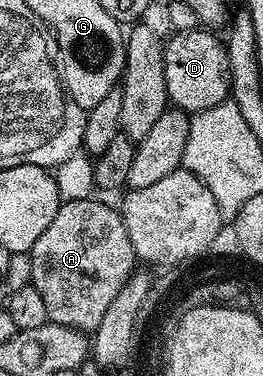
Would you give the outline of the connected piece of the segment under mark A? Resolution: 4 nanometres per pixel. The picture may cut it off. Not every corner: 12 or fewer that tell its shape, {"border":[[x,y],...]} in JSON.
{"border":[[62,201],[27,254],[49,321],[99,328],[135,273],[120,213]]}

